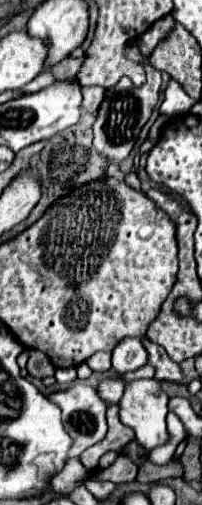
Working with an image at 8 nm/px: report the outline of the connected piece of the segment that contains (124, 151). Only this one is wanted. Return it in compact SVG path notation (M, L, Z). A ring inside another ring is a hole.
M149 62L145 64L145 72L147 72L147 82L141 88L133 88L133 84L129 80L121 80L115 88L107 90L107 100L103 100L97 120L93 124L93 132L95 132L95 148L109 160L121 162L123 158L129 156L129 152L133 150L139 132L143 128L143 124L149 120L153 108L159 102L159 88L161 88L161 72L155 70Z

